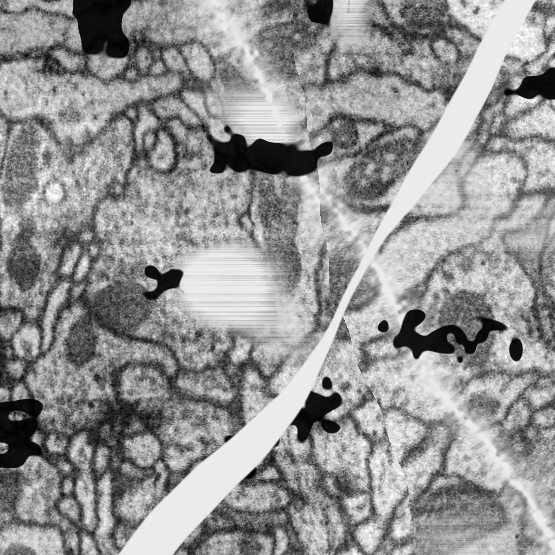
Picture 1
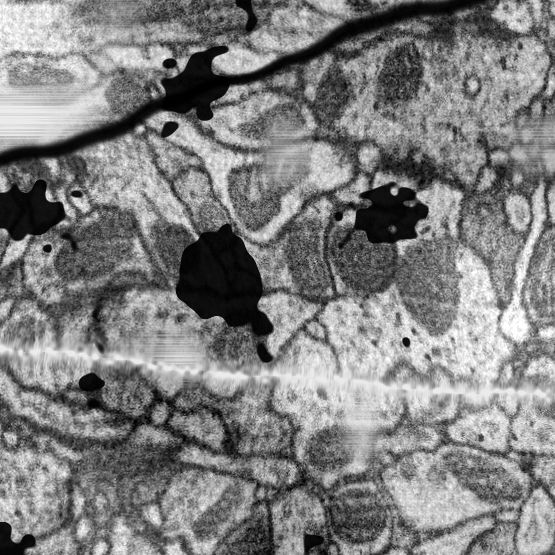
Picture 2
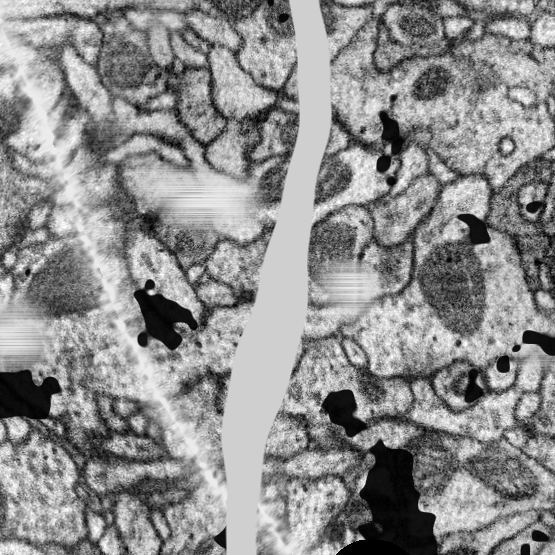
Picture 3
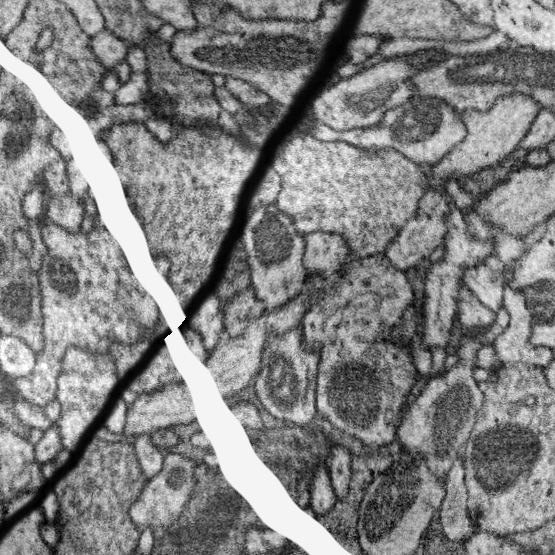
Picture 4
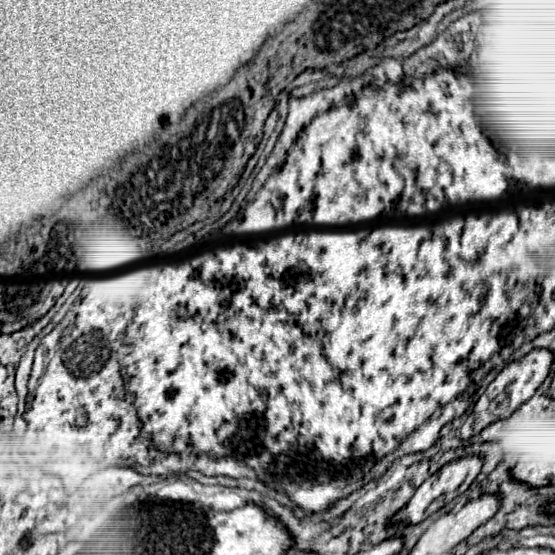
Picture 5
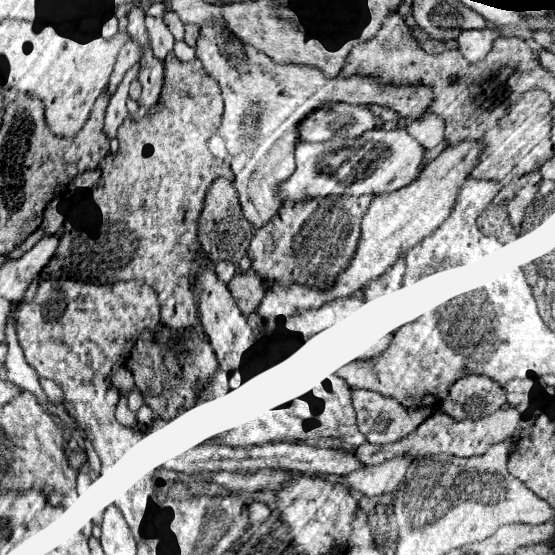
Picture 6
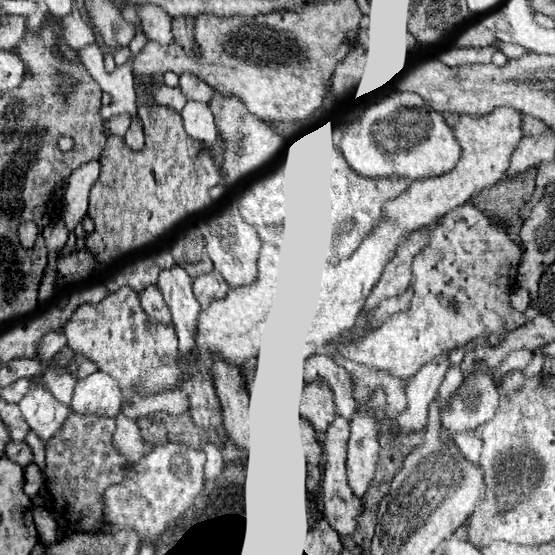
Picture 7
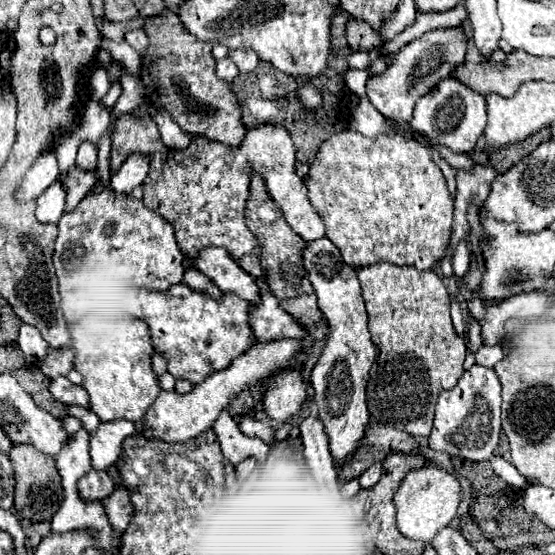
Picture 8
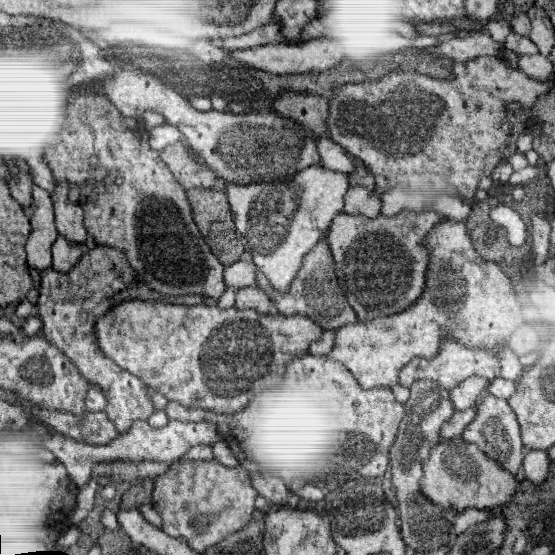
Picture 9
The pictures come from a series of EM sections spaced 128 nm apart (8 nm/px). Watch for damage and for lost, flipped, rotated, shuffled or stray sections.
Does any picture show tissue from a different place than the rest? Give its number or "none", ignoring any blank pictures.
5

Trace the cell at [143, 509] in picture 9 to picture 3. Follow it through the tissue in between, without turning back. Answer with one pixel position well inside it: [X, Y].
[158, 519]

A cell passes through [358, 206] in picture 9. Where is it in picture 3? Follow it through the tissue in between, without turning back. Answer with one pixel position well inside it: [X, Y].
[414, 165]

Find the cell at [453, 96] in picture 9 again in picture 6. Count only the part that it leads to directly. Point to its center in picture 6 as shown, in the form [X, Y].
[517, 130]

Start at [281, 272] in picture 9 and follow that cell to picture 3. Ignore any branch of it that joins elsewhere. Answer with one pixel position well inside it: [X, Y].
[355, 178]

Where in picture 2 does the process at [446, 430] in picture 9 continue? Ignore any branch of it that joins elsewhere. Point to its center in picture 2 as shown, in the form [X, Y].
[408, 438]

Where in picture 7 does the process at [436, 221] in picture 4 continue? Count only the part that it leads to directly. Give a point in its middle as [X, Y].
[396, 280]

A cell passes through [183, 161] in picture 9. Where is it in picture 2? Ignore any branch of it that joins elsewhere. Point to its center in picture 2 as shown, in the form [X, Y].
[172, 160]

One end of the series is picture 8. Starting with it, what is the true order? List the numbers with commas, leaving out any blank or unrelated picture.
8, 4, 7, 1, 6, 3, 2, 9

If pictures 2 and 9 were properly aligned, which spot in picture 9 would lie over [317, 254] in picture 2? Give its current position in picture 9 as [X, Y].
[335, 271]

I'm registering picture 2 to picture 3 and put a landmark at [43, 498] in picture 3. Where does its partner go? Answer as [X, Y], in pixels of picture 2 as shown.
[34, 492]

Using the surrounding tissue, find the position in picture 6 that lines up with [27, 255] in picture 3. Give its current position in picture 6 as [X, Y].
[57, 231]

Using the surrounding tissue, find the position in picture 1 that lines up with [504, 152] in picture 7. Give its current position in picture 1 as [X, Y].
[525, 189]

